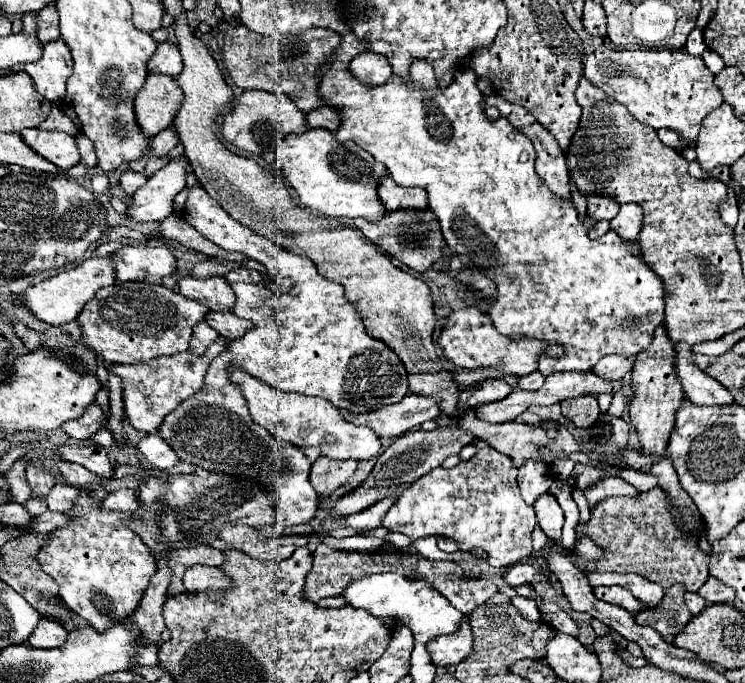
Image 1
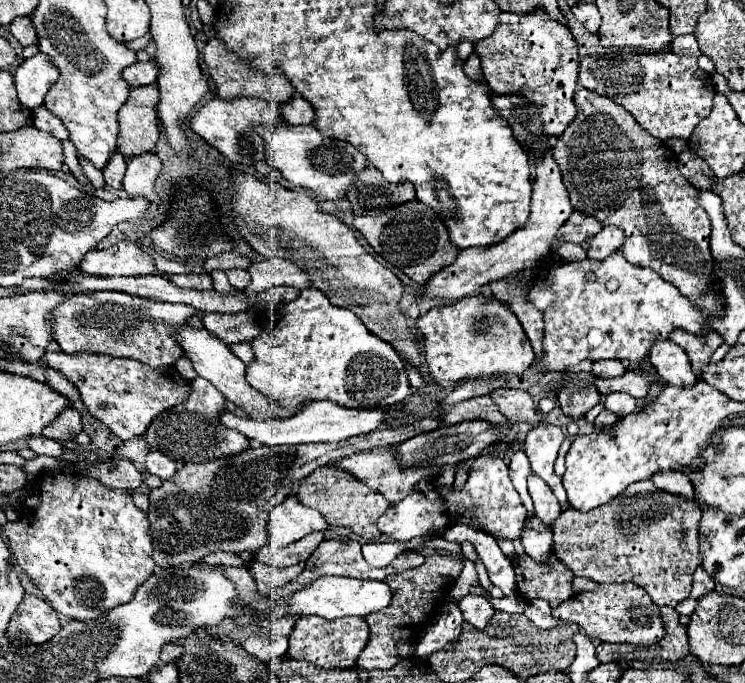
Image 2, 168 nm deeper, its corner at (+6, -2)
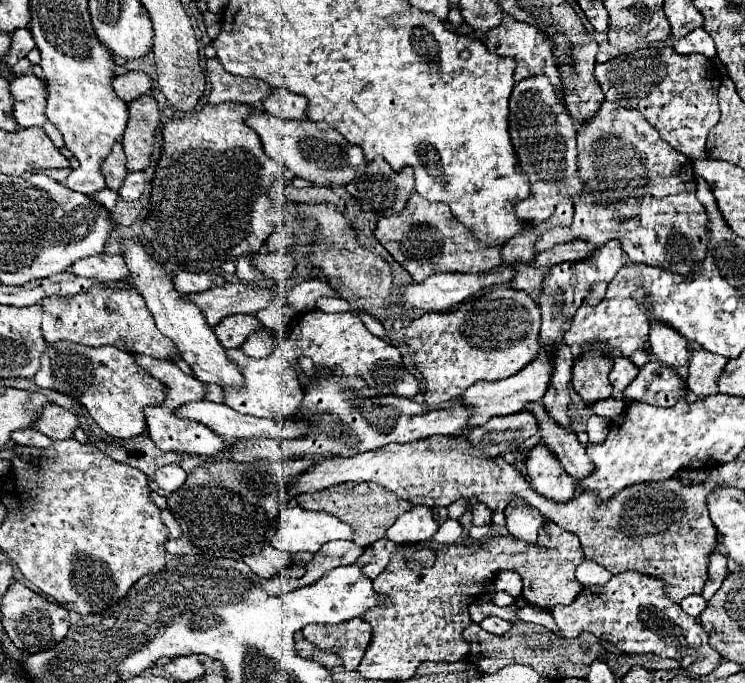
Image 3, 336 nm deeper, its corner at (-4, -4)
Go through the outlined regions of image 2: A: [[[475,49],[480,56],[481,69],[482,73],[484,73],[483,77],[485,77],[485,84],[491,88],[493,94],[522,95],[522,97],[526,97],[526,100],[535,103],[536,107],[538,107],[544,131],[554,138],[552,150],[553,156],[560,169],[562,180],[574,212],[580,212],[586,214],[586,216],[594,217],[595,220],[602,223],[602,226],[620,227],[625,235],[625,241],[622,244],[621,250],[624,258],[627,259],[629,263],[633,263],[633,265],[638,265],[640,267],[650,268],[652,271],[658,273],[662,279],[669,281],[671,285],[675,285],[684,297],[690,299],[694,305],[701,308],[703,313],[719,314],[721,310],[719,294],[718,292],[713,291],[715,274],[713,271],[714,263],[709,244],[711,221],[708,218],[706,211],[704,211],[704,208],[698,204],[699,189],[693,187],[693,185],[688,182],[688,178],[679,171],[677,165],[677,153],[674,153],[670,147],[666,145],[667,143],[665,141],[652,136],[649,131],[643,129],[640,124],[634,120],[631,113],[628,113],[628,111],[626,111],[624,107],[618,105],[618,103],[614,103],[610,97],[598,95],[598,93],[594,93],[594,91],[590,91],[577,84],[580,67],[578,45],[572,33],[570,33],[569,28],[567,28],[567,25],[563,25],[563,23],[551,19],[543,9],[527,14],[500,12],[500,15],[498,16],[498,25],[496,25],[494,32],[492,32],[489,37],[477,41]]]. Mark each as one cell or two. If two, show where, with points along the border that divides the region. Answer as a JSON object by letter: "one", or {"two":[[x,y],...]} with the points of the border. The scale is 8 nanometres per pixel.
{"A":{"two":[[578,85],[572,95],[576,110],[574,117],[554,139]]}}

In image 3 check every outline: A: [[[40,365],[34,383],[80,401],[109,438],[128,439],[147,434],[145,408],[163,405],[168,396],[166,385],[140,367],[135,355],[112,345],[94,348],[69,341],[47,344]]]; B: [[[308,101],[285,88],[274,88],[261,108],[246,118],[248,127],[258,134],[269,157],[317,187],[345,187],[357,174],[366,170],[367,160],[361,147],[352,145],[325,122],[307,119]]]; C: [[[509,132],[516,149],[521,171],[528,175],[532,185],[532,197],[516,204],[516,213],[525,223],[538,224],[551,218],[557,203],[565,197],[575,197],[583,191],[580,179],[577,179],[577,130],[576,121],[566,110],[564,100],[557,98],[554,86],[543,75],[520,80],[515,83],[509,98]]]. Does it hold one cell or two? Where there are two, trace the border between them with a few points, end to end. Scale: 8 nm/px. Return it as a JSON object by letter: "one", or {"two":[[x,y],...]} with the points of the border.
{"A":"one","B":{"two":[[261,108],[280,118],[297,120],[306,118]]},"C":"one"}

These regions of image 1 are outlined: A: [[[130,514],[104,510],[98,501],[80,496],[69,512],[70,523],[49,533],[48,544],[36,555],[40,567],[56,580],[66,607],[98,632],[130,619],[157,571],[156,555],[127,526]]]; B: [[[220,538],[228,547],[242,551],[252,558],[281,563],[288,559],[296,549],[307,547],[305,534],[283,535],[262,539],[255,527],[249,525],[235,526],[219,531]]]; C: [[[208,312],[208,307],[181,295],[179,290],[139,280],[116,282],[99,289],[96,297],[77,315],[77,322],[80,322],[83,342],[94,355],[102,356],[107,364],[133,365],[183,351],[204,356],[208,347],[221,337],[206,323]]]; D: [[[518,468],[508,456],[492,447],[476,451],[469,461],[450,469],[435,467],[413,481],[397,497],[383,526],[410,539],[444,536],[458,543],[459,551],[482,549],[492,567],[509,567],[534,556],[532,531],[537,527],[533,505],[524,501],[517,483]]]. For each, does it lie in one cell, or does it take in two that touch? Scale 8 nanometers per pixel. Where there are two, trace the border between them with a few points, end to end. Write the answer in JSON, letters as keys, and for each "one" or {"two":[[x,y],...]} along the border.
{"A":"one","B":"one","C":{"two":[[204,320],[200,321],[192,329],[188,339],[188,350]]},"D":"one"}

